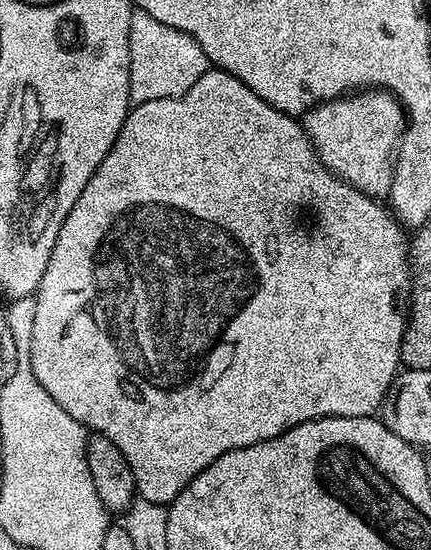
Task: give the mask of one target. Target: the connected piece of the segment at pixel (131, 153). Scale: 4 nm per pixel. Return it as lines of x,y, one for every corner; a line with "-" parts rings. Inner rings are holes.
210,70
191,86
182,96
171,98
159,98
148,100
142,104
130,107
129,116
123,122
119,134
113,143
103,162
95,170
91,182
79,194
75,206
67,214
59,234
55,238
55,246
51,250
51,258
47,262
47,270
43,270
43,278
39,282
35,293
35,326
31,330
31,366
35,378
55,398
71,418
75,418
80,424
85,425
90,433
100,434
111,438
119,450
123,450
123,458
131,466
137,483
137,496
147,502
164,506
172,504
174,498
191,483
215,458
227,454
236,448
251,446
260,440
270,440
279,434
283,434
288,428
302,424
308,420
317,420
320,416
367,416
376,413
376,408
385,400
385,395
390,395
395,381
398,379
397,368
402,367
401,349
405,342
407,331
407,316
404,311
396,308
397,295
405,284
405,279
411,276
411,252
407,247
407,236
401,233
402,225
395,219
394,213
384,203
378,202
366,192
361,192
352,184
338,178
326,168
323,161
317,157
317,151
313,148
313,141
305,133
302,121
294,118
288,112
281,112
278,108
272,108
259,94
255,94
248,88
238,76
232,76
230,72

